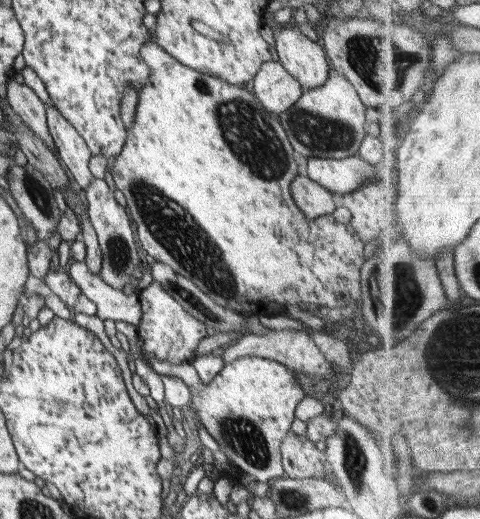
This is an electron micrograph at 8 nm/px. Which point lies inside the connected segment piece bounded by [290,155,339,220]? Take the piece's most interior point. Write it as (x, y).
(313, 200)

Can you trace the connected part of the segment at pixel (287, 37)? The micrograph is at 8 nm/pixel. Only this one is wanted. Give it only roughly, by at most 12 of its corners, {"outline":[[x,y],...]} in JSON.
{"outline":[[298,27],[274,35],[278,61],[304,91],[326,82],[321,41]]}

